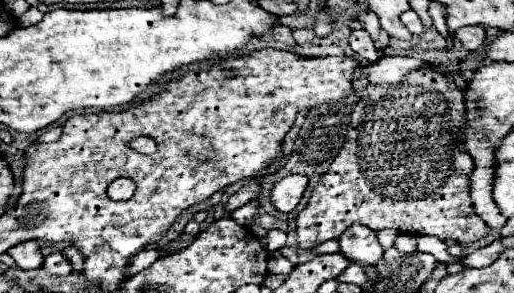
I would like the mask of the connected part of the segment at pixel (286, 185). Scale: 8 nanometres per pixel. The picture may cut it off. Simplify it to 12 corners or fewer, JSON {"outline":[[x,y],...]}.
{"outline":[[290,174],[278,180],[272,204],[290,212],[300,202],[308,178]]}

